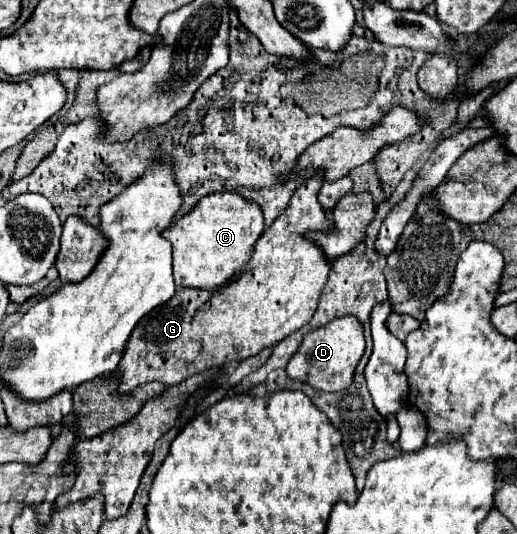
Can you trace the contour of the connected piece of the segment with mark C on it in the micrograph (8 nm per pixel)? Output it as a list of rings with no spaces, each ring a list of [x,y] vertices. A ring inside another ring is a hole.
[[[235,192],[209,194],[181,220],[173,222],[163,236],[173,244],[173,278],[177,286],[217,288],[229,282],[253,256],[255,242],[263,234],[263,210],[257,202]]]

